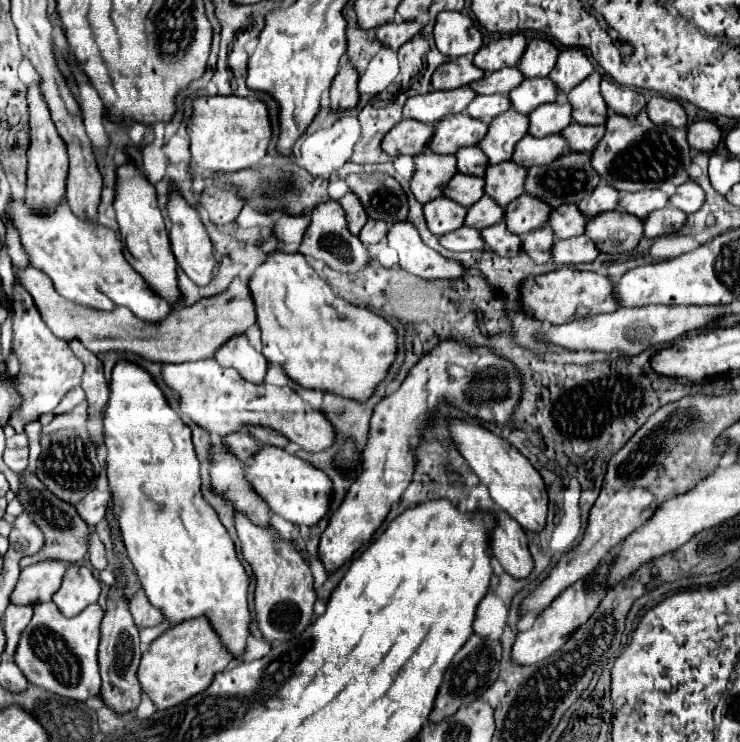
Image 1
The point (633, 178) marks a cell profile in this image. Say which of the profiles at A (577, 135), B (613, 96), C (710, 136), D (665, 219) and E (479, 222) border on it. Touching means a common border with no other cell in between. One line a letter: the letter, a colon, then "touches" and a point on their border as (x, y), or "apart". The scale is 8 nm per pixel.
A: touches (600, 139)
B: touches (626, 115)
C: touches (687, 138)
D: apart
E: apart

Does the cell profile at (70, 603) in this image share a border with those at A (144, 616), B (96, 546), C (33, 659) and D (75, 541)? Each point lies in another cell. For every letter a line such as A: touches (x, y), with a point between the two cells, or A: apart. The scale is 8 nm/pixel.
A: apart
B: touches (91, 567)
C: touches (72, 615)
D: touches (74, 563)

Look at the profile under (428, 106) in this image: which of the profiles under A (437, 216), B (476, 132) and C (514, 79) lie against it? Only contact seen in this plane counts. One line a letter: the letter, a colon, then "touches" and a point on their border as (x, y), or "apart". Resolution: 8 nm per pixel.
A: apart
B: touches (448, 115)
C: touches (472, 90)

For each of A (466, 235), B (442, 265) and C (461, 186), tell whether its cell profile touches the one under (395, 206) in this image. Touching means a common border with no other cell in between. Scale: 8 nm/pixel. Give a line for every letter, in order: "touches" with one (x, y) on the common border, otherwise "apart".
A: apart
B: touches (397, 222)
C: apart

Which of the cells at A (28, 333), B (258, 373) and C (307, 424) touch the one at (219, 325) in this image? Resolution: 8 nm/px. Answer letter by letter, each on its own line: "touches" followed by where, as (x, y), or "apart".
A: touches (39, 312)
B: touches (225, 343)
C: touches (188, 362)

